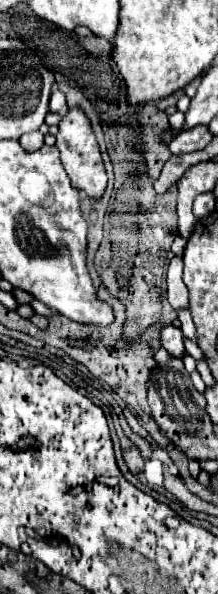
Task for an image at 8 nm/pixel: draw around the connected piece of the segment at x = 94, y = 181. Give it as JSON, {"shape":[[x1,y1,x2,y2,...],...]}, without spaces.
{"shape":[[79,108,69,110,67,116,63,116,63,120,59,122,59,134,57,134,55,146,61,152,61,162,65,166,65,172,69,176,73,188,85,192,91,200,101,200,103,192,107,188,107,174,105,174,105,166,101,160,101,152,99,152,93,128,91,128,87,116]]}

